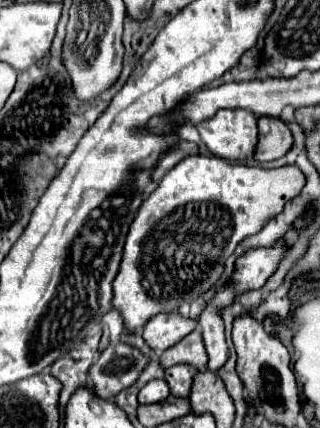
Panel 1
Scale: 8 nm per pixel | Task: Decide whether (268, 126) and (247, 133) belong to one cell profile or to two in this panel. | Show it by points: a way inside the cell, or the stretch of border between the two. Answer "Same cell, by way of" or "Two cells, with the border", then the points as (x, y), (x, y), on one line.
Two cells, with the border (252, 160), (258, 143), (258, 116)

